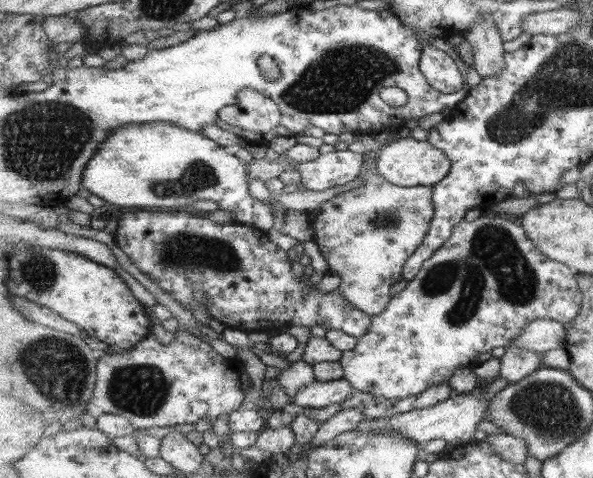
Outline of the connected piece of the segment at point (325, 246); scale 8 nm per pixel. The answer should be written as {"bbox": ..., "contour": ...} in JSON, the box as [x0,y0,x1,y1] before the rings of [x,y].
{"bbox":[308,156,436,316],"contour":[[[365,156],[365,165],[364,170],[360,174],[363,177],[365,182],[359,187],[355,187],[349,191],[339,191],[334,192],[332,197],[327,201],[323,202],[319,208],[316,208],[315,211],[308,213],[312,228],[313,228],[313,241],[319,246],[319,250],[322,256],[329,264],[329,270],[335,271],[339,274],[341,278],[341,283],[337,289],[341,289],[341,292],[344,294],[344,297],[350,302],[353,303],[353,306],[356,306],[359,310],[365,311],[371,316],[377,316],[378,314],[384,313],[385,309],[388,308],[388,304],[391,300],[391,286],[389,282],[385,280],[403,280],[401,274],[403,274],[403,264],[405,264],[413,254],[424,244],[425,237],[428,236],[430,227],[432,226],[433,218],[436,214],[436,206],[434,202],[434,187],[433,186],[412,186],[404,187],[397,186],[388,180],[385,180],[383,176],[378,173],[377,158],[369,160]]]}

